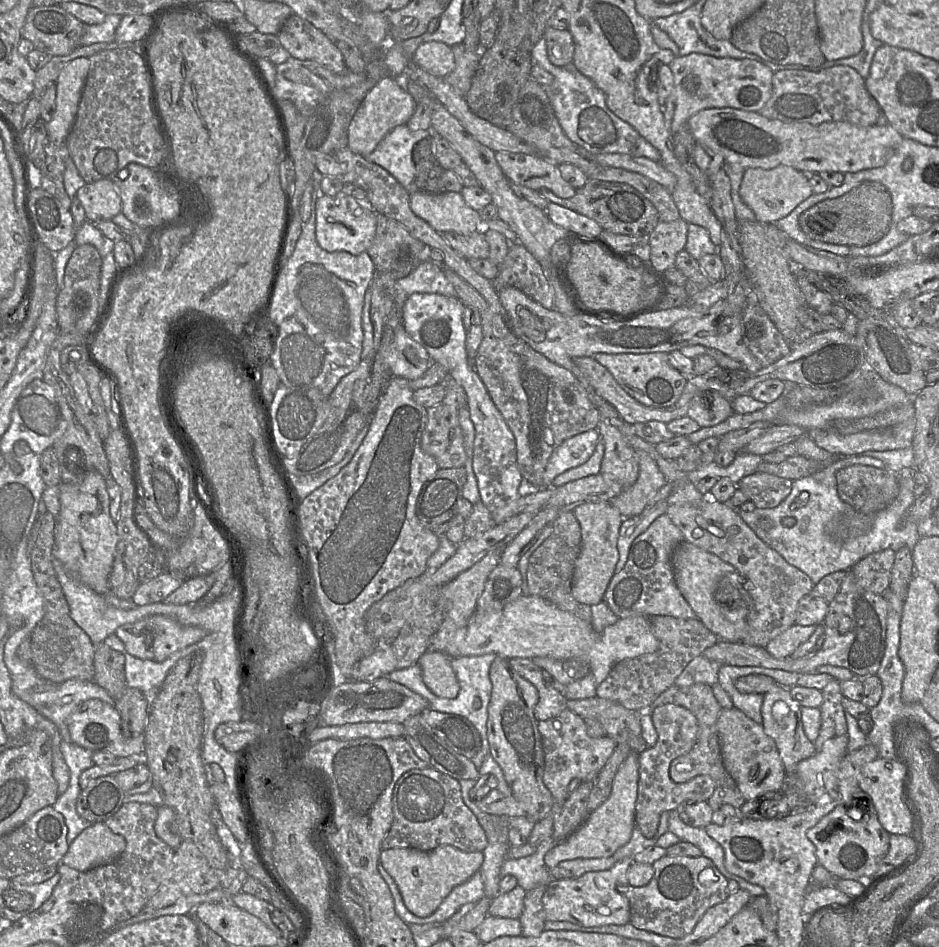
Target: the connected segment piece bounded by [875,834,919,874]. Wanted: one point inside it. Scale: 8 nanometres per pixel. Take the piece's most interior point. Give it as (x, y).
(902, 848)

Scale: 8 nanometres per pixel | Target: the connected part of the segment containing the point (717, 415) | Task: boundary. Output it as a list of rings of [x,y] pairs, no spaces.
[[[716,391],[697,393],[690,401],[686,416],[700,427],[715,426],[734,413],[731,401]]]

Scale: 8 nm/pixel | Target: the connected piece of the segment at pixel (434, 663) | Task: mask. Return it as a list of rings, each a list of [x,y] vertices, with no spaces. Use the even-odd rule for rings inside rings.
[[[427,650],[418,660],[422,679],[436,696],[454,699],[459,693],[459,682],[450,664],[450,657],[440,651]]]

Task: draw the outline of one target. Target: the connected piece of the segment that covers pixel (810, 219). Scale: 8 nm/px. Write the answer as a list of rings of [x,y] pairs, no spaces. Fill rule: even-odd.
[[[866,181],[837,198],[825,199],[799,217],[799,227],[812,240],[836,245],[868,246],[881,240],[891,225],[893,205],[888,189],[881,183]]]

